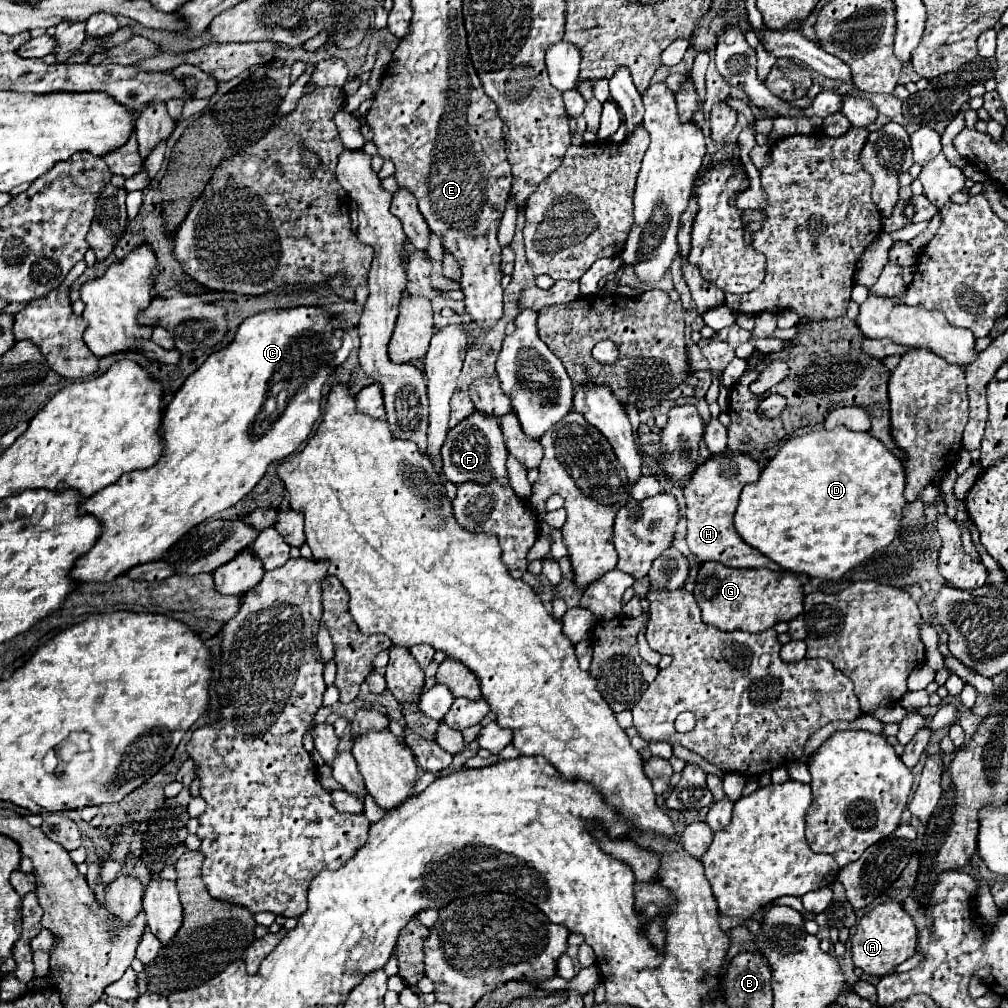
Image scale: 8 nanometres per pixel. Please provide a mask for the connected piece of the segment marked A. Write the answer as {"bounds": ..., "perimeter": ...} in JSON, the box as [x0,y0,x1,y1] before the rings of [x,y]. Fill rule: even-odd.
{"bounds":[852,899,918,977],"perimeter":[[[890,899],[882,905],[876,905],[870,909],[858,923],[856,933],[852,935],[852,961],[854,967],[860,967],[868,975],[878,975],[884,977],[894,967],[904,963],[908,957],[914,955],[916,951],[916,941],[918,941],[918,929],[910,917],[908,911],[904,911],[902,903]]]}

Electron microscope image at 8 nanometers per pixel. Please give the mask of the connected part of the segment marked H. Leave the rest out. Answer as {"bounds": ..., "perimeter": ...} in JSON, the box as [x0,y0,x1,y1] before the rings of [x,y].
{"bounds":[684,453,782,571],"perimeter":[[[724,453],[724,455],[712,455],[706,463],[702,463],[688,487],[684,487],[686,497],[686,519],[688,519],[688,547],[692,555],[696,555],[700,561],[718,561],[722,565],[734,567],[734,569],[772,569],[782,571],[776,563],[772,563],[766,555],[744,543],[744,539],[734,529],[734,511],[738,505],[740,491],[744,485],[754,483],[760,477],[758,463],[744,453]]]}

